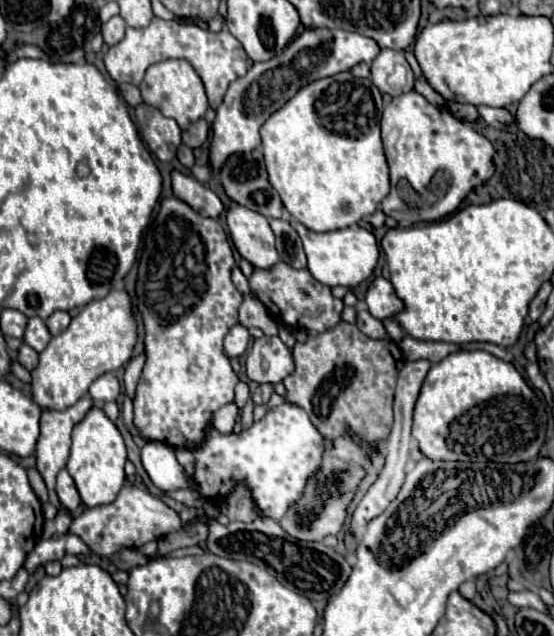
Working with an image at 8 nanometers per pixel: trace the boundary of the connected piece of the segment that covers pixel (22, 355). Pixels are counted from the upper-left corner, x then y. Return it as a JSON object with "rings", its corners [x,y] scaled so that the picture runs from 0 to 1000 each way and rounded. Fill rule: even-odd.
{"rings":[[[40,538],[32,547],[32,569],[40,575],[47,575],[51,582],[58,582],[69,572],[69,553],[61,553],[61,547],[54,547],[47,538]]]}

